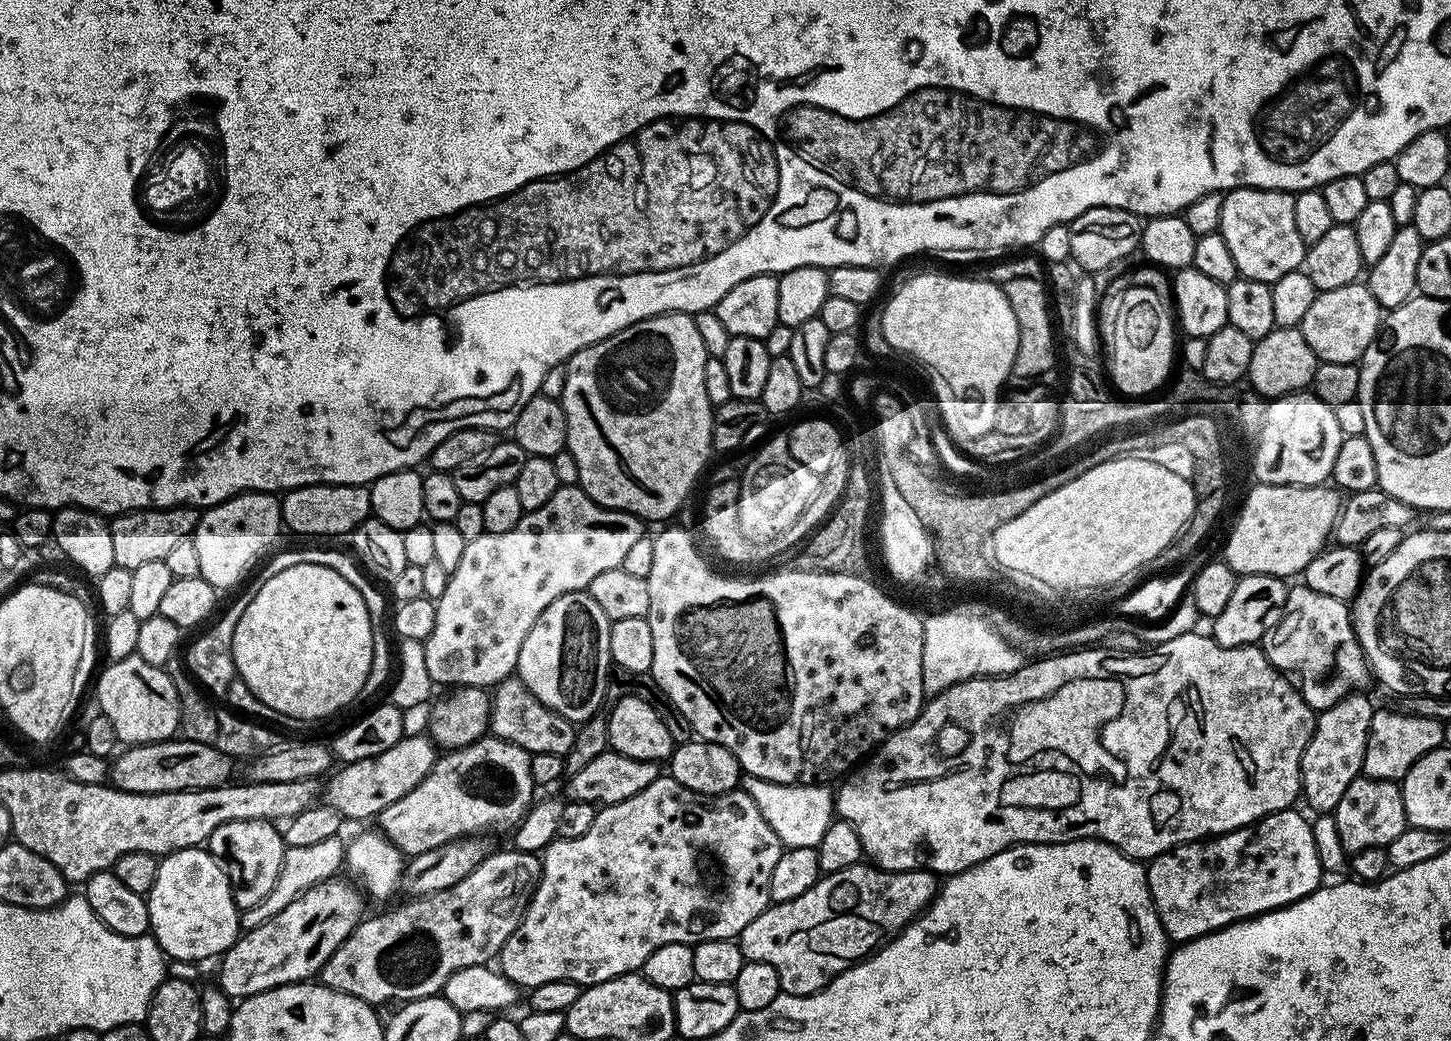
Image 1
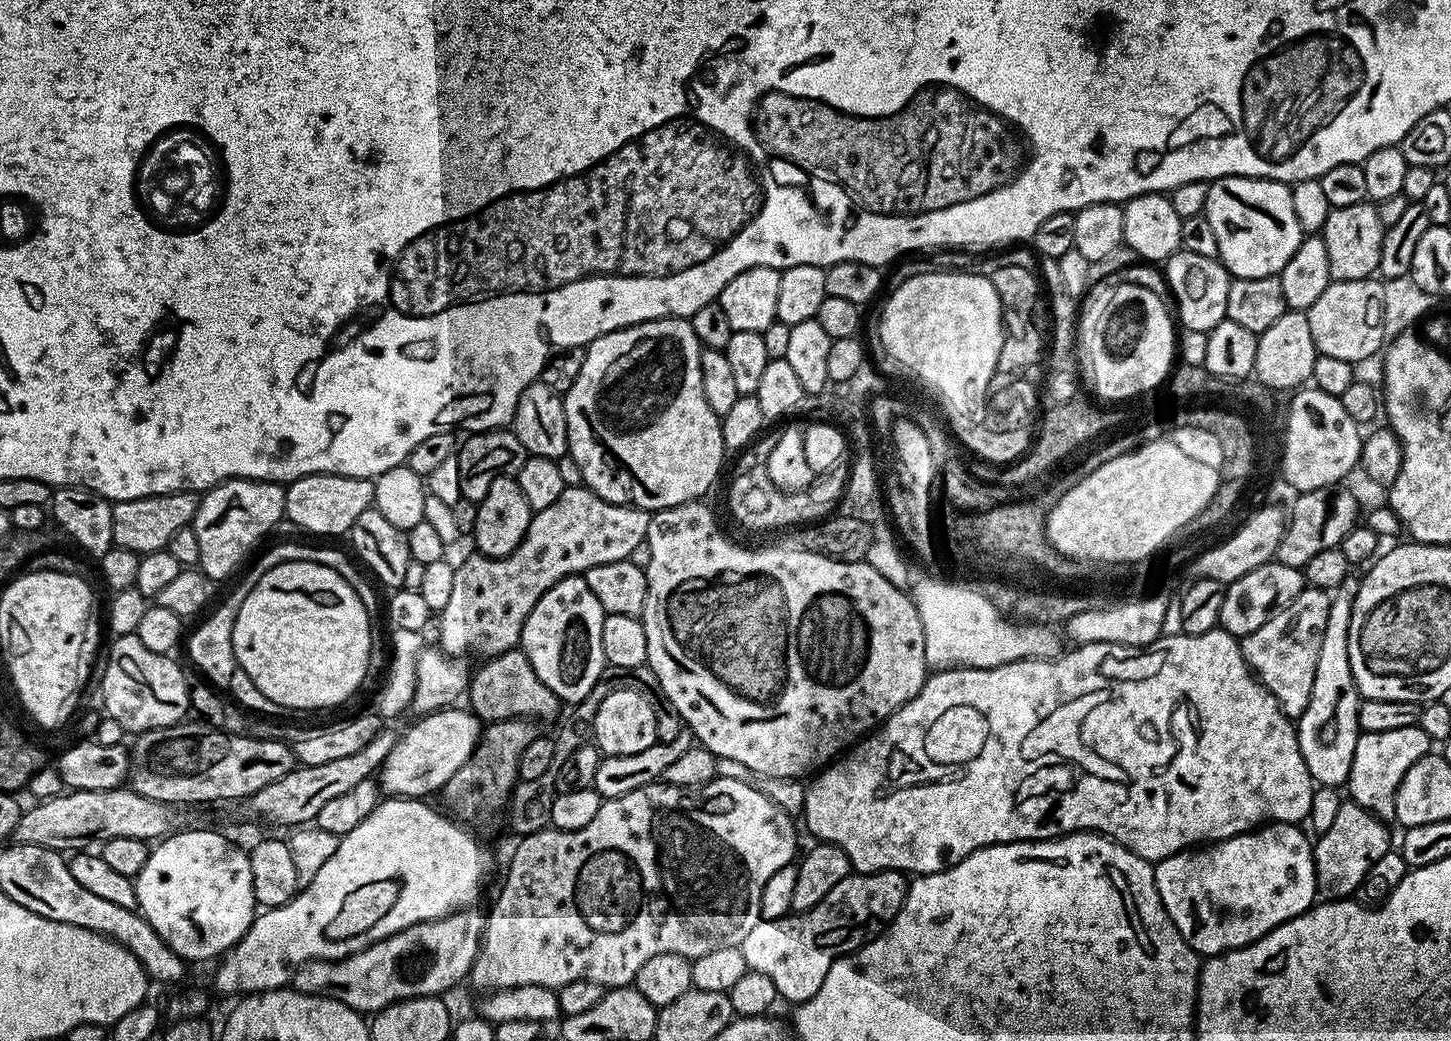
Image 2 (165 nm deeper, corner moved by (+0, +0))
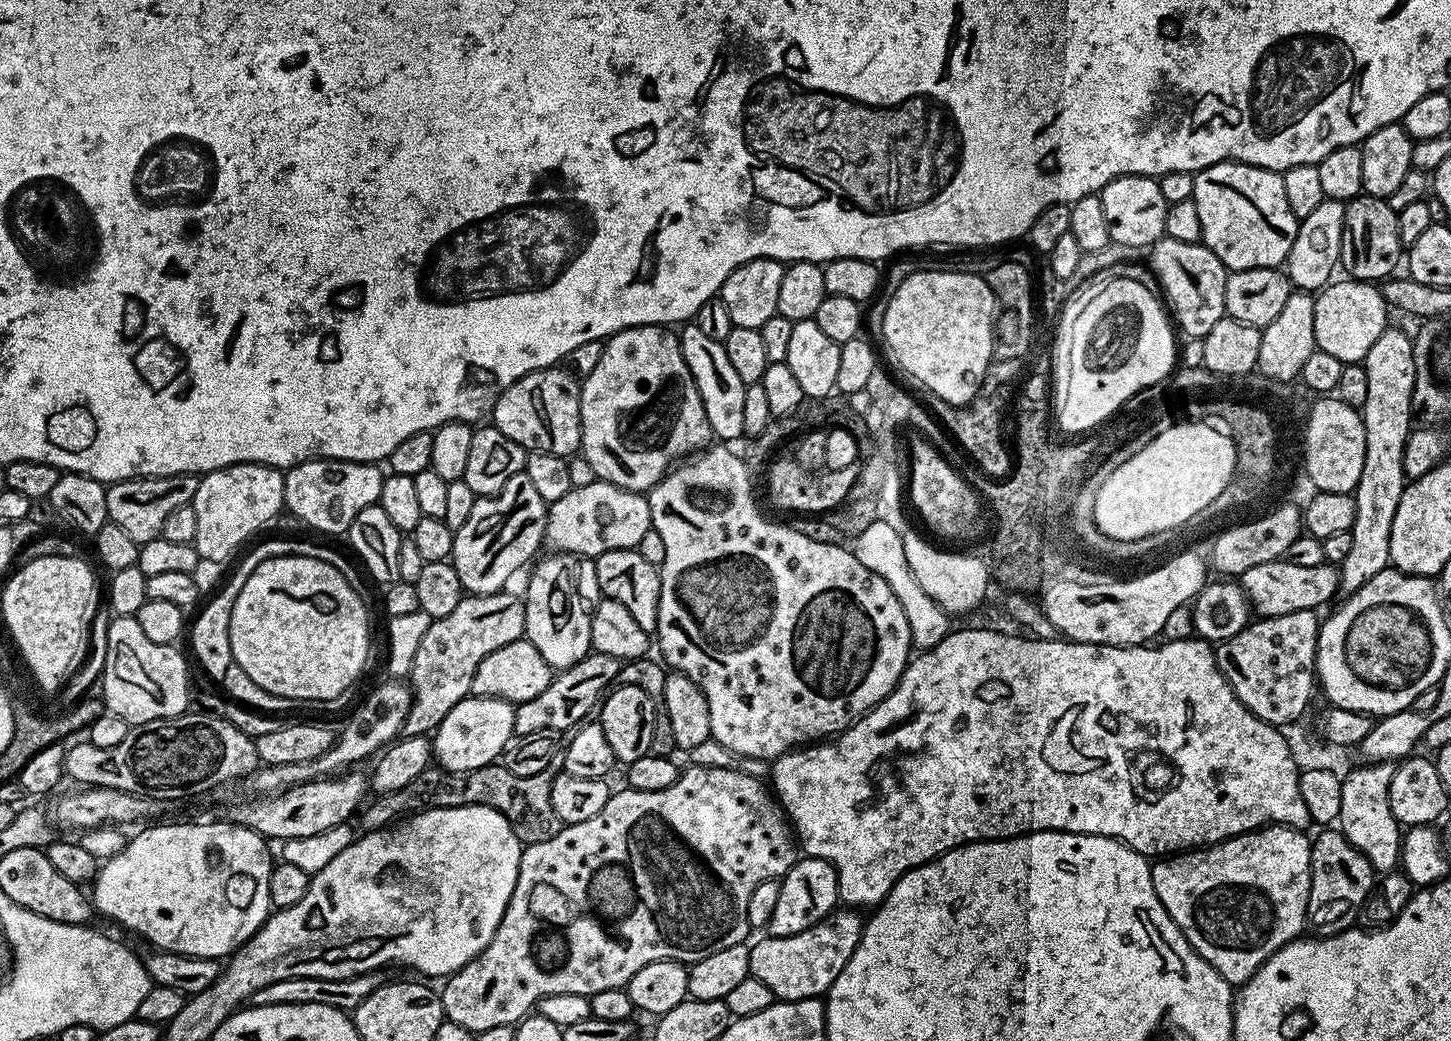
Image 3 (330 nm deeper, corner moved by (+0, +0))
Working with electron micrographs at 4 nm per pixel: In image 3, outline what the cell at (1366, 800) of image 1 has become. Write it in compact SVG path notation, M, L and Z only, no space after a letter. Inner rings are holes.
M1320 830L1311 841L1312 853L1310 854L1310 894L1308 895L1308 914L1306 924L1313 928L1316 936L1333 936L1345 932L1359 921L1360 907L1372 893L1374 873L1370 862L1359 850L1345 838L1339 830Z

